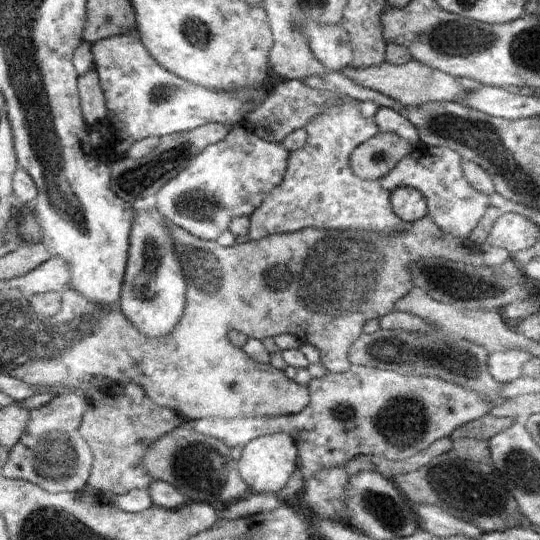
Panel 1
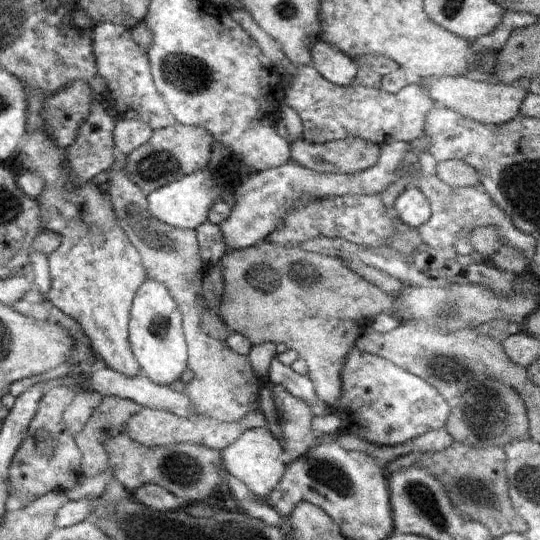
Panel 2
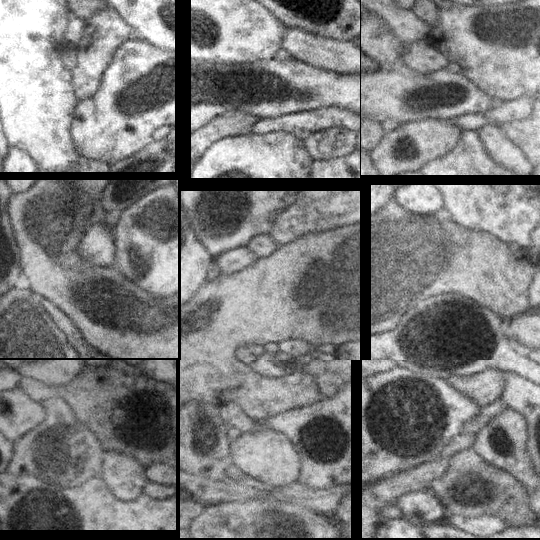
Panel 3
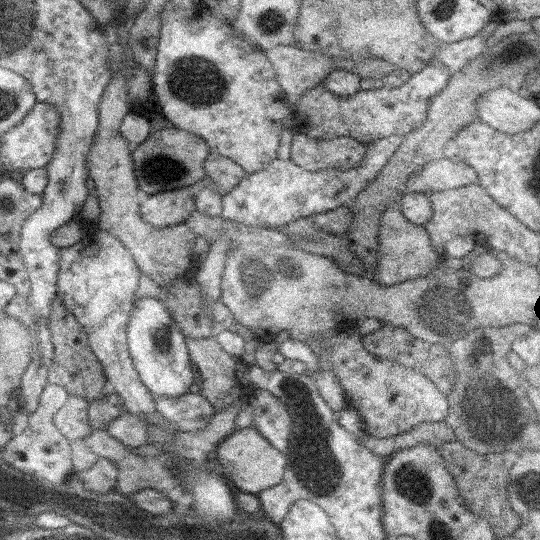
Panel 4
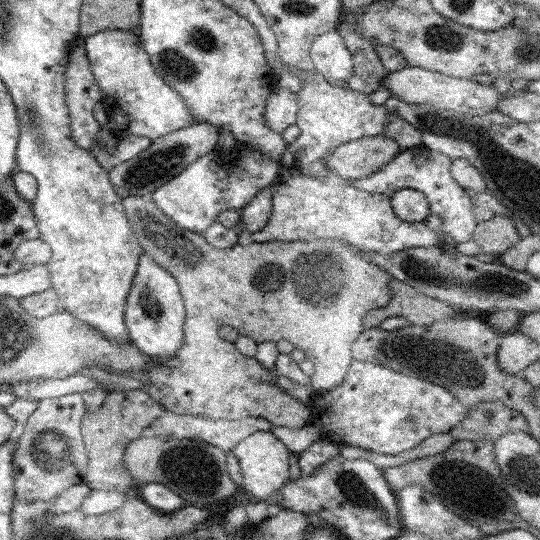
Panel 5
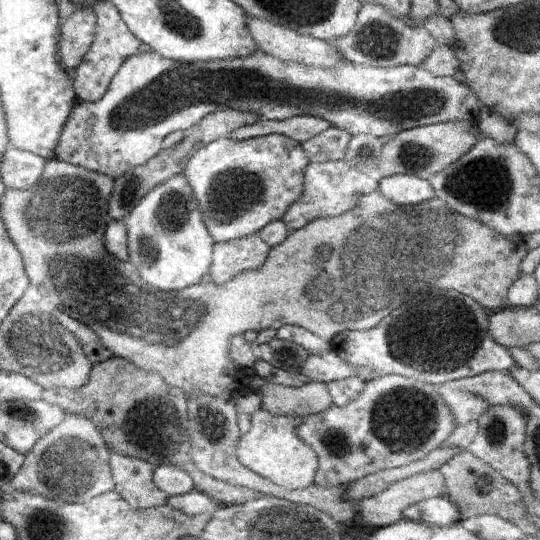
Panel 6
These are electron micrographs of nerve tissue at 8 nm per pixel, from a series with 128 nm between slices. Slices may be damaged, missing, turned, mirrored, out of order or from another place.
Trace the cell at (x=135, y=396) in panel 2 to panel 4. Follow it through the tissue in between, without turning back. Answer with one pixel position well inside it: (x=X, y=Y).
(x=190, y=412)

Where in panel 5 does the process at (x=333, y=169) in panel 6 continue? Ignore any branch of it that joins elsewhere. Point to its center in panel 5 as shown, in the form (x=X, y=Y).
(x=310, y=203)

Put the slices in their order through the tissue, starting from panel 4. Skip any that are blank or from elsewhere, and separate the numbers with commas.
4, 2, 5, 1, 3, 6

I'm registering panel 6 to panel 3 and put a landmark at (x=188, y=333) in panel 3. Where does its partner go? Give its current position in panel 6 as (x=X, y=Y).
(x=187, y=322)

